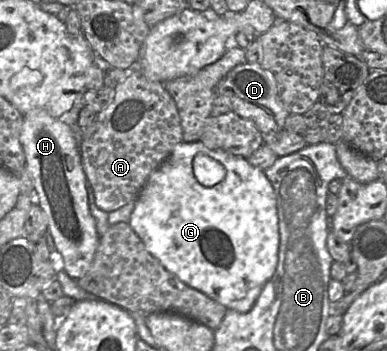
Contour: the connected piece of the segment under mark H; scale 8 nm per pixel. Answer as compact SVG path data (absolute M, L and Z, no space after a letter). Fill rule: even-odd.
M29 112L23 115L20 143L35 187L35 200L47 216L47 231L61 256L59 268L78 280L93 262L99 235L89 208L87 177L75 133L69 125L45 112Z

